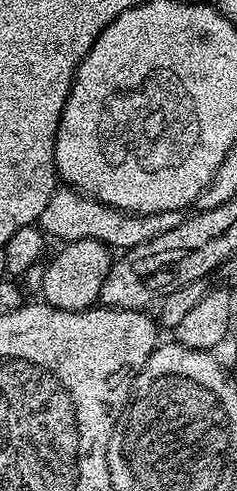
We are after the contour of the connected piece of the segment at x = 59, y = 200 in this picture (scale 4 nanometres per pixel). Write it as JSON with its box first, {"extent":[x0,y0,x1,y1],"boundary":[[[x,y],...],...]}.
{"extent":[39,187,186,251],"boundary":[[[59,187],[51,195],[51,203],[47,203],[43,211],[39,228],[50,238],[58,237],[58,242],[61,243],[79,239],[95,239],[104,242],[114,250],[124,251],[134,249],[139,243],[147,243],[155,235],[161,235],[163,231],[171,231],[171,227],[179,227],[179,223],[183,223],[185,218],[186,214],[181,211],[176,213],[125,213],[122,209],[112,209],[100,199],[94,199],[76,188]]]}

